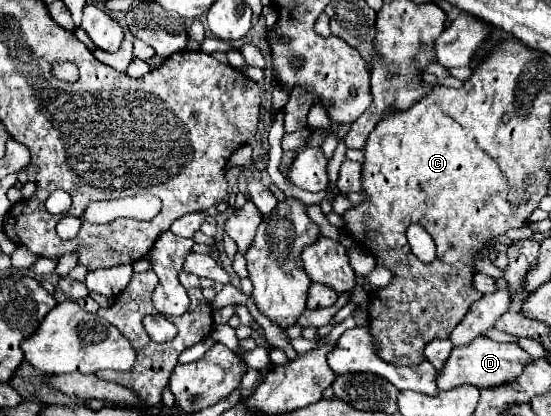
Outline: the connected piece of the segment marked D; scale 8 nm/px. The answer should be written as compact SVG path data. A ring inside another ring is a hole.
M480 336L478 340L472 340L468 346L454 348L444 370L438 372L438 388L440 390L452 390L462 384L474 384L480 388L496 388L498 384L508 384L510 380L516 380L522 374L522 368L530 364L530 354L520 348L516 342L504 344L494 342L486 336Z

